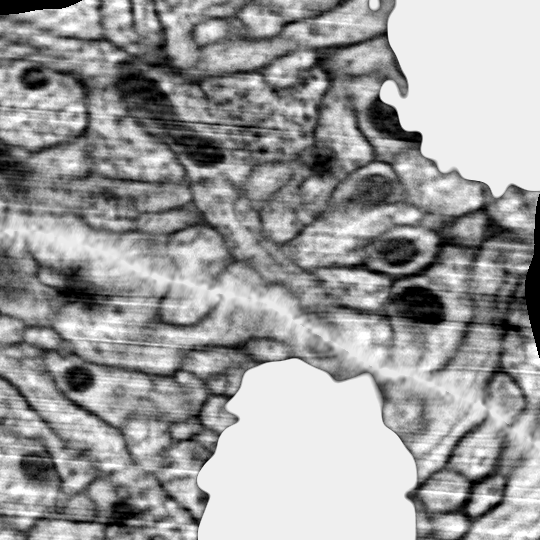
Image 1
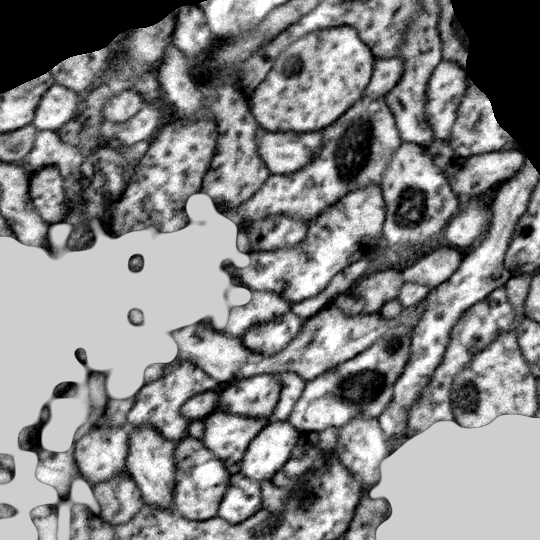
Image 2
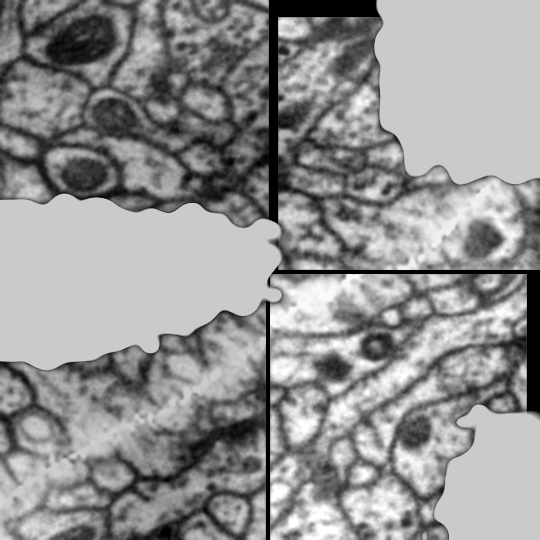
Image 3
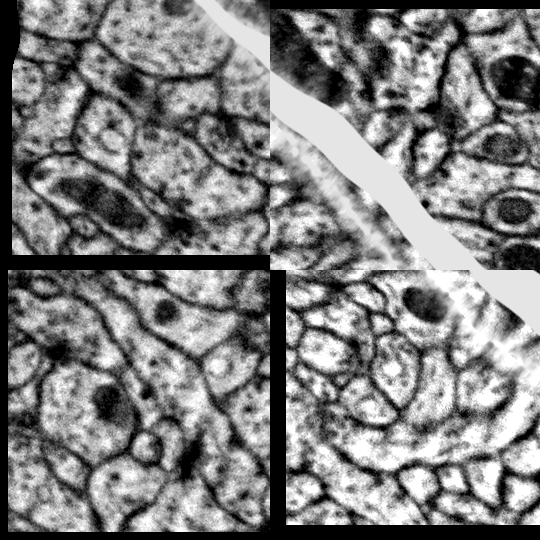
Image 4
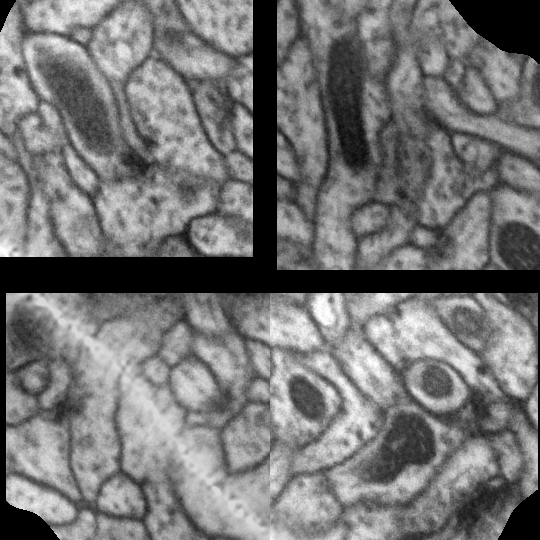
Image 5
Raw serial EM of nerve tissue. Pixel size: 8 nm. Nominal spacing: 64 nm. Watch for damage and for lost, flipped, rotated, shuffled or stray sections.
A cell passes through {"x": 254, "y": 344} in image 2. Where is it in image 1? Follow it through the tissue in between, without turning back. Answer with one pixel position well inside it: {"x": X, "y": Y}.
{"x": 190, "y": 307}

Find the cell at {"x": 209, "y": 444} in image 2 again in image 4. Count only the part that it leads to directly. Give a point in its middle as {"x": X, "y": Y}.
{"x": 343, "y": 317}

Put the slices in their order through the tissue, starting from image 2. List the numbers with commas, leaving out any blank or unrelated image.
2, 3, 1, 4, 5

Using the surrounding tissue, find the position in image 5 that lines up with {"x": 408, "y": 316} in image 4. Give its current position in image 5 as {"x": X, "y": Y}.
{"x": 285, "y": 397}

